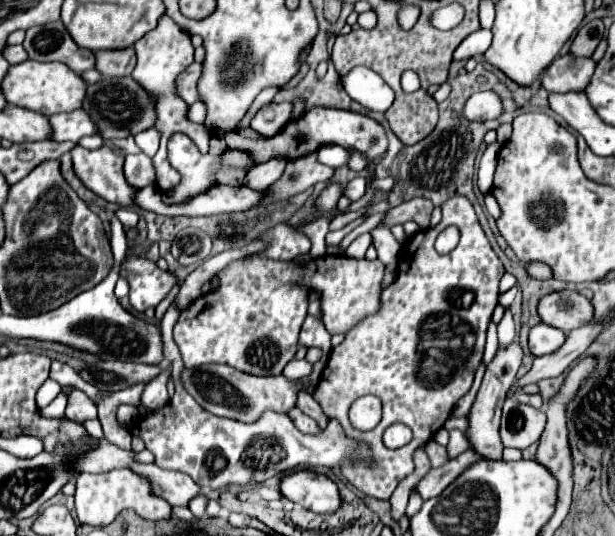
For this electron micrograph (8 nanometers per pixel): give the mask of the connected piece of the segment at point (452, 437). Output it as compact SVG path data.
M451 429L451 431L449 431L449 445L447 445L449 457L453 459L455 455L463 453L467 447L469 447L469 445L467 445L467 439L463 437L463 433L457 431L457 429Z

